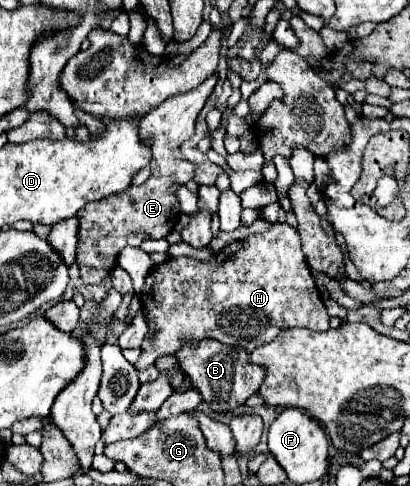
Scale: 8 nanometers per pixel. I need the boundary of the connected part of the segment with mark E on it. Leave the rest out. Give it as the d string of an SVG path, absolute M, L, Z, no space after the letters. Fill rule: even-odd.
M218 77L206 79L200 87L190 93L182 93L166 99L162 105L144 115L138 123L142 143L148 143L152 159L150 169L152 175L142 185L130 185L128 191L122 191L116 197L108 197L96 203L88 203L78 211L78 247L76 247L76 263L80 267L80 279L84 285L98 285L116 265L118 253L132 245L140 247L146 239L164 239L180 217L180 205L176 191L172 185L186 185L196 177L196 167L186 161L180 153L180 145L194 135L194 123L198 113L202 111L206 99L210 97Z

